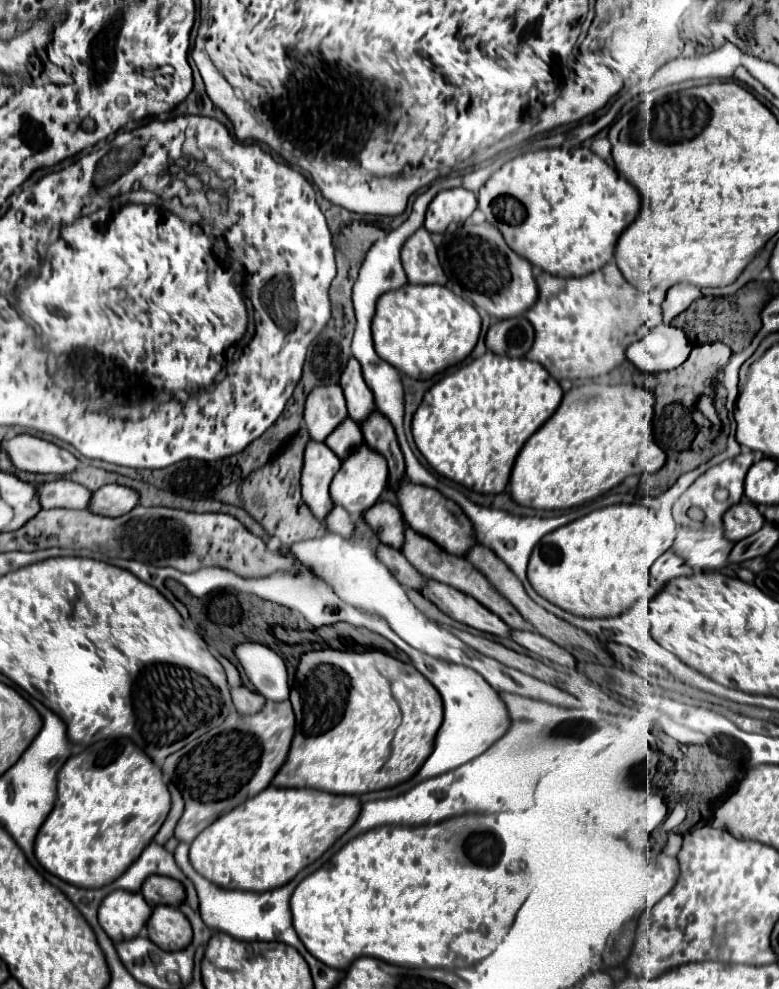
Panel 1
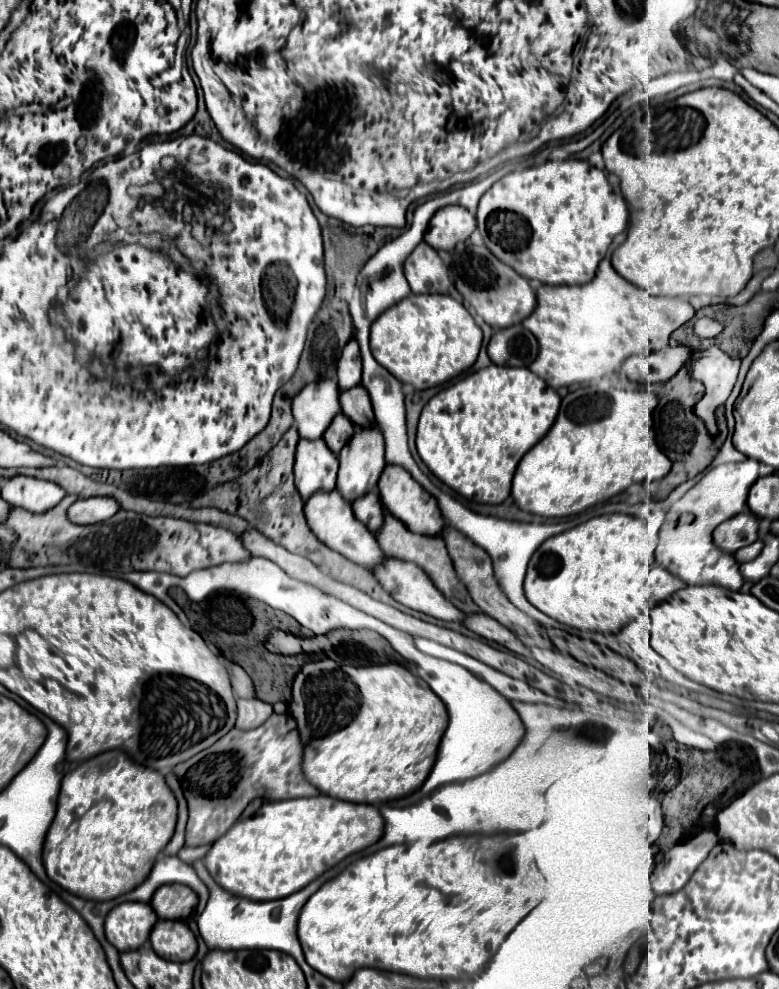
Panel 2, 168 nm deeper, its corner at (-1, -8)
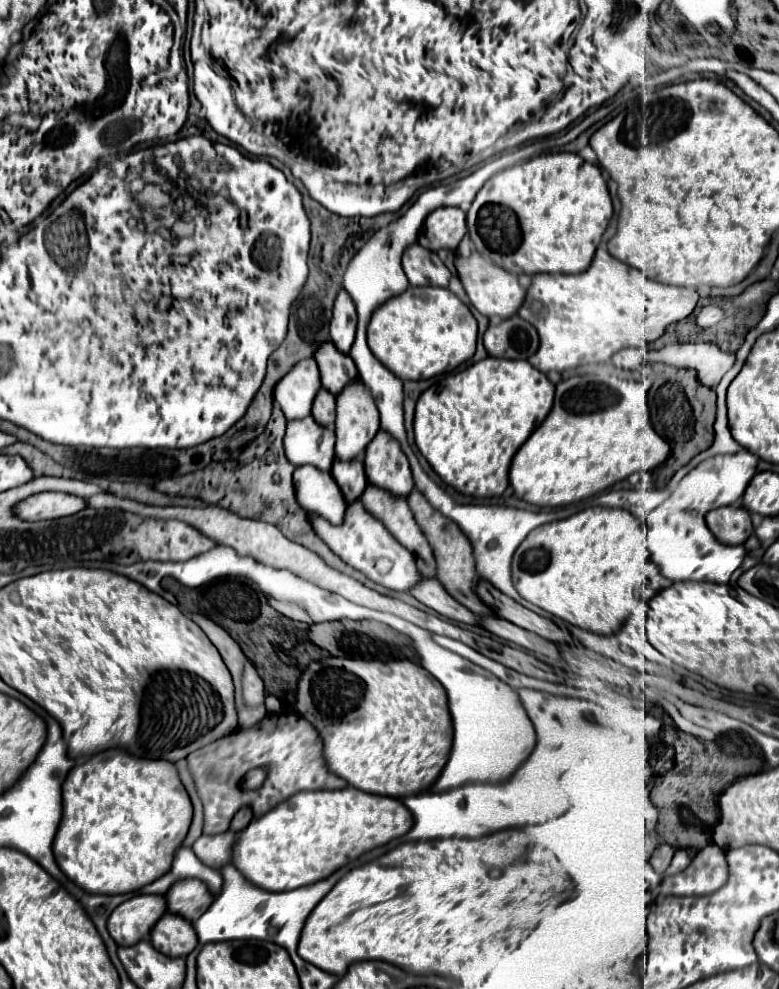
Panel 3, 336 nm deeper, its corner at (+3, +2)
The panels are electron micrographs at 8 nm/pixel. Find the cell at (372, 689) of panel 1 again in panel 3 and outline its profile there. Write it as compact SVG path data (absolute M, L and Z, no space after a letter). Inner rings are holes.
M330 656L310 662L298 680L294 710L320 734L326 768L346 780L348 786L370 794L404 798L428 790L444 768L452 746L446 690L422 666L410 660L380 662Z

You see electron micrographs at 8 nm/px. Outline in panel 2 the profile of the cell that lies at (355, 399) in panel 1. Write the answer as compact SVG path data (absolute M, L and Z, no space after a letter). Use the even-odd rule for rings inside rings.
M352 338L342 348L342 354L338 360L338 384L342 390L352 388L352 386L360 384L360 376L362 376L360 350L358 350L358 342Z

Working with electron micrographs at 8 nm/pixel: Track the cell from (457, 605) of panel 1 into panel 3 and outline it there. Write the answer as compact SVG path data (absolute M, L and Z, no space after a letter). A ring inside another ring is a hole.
M360 500L348 504L348 514L342 526L332 526L330 522L318 516L312 516L312 526L316 534L320 534L320 538L330 546L332 552L336 552L346 564L360 570L376 584L382 584L398 592L410 592L412 586L422 580L420 572L416 570L414 554L410 550L404 550L404 546L400 546L400 542L396 542L392 534L388 534L388 530L372 514L364 510Z

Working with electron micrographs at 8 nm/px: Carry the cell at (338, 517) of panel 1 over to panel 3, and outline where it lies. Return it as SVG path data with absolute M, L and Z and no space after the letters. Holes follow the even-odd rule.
M300 466L294 470L296 500L308 516L320 516L334 526L344 522L346 502L342 490L330 472L316 470L314 466Z

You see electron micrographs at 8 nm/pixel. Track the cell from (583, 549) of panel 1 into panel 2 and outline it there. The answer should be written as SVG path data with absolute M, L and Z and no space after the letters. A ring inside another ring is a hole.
M604 514L590 518L562 534L548 538L540 548L532 554L528 564L524 592L532 606L536 606L546 616L558 620L576 630L588 632L604 632L616 634L628 622L632 622L640 614L640 604L646 602L646 576L650 566L654 564L654 550L656 550L658 534L648 530L646 522L636 516L626 514Z

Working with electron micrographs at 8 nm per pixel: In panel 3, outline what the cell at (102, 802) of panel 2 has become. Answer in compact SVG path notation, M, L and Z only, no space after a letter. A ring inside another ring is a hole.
M106 750L106 752L100 752L100 754L114 754L114 756L110 756L110 758L92 756L86 764L74 766L68 772L66 780L64 780L64 784L62 784L62 822L58 826L52 850L54 850L54 858L56 858L56 864L60 866L60 870L72 882L76 882L82 890L86 890L90 894L128 894L128 892L140 890L142 886L154 882L156 878L160 878L170 868L174 850L180 846L180 842L184 840L184 836L188 832L190 818L192 818L192 804L190 804L190 798L188 798L188 794L186 794L186 790L184 790L184 786L182 786L182 782L178 778L178 772L176 772L176 768L174 768L172 762L136 758L136 756L126 754L124 750Z

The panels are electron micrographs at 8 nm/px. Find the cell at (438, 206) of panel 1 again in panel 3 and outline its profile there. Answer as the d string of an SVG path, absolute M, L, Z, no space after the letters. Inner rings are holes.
M444 206L428 214L418 242L432 252L438 252L442 248L456 250L466 232L466 214L460 208Z

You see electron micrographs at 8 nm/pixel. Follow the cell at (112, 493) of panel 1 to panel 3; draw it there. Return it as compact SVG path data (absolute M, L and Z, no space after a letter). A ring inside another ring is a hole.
M42 492L22 500L16 506L16 514L22 520L52 520L76 514L86 508L86 498L64 492Z

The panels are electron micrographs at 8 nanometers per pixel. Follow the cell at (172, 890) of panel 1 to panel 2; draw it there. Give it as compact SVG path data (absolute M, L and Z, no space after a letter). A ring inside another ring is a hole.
M166 884L156 890L150 900L158 918L188 922L198 906L198 894L184 884Z

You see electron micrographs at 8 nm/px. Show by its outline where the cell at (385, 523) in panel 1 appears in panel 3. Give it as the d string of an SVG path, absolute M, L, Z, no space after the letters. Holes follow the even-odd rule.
M334 460L332 476L336 478L348 504L360 500L360 494L364 494L364 486L368 486L362 460L352 460L352 462Z

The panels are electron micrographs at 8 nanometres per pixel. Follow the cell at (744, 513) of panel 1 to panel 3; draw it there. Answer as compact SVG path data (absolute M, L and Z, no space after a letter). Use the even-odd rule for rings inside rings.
M724 506L706 514L710 532L722 544L742 544L752 534L750 512L742 506Z

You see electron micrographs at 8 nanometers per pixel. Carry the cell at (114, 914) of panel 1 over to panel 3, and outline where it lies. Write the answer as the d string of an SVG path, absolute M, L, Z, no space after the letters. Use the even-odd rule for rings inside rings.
M136 894L122 902L108 918L108 932L118 946L132 946L146 936L156 920L164 914L164 896Z

